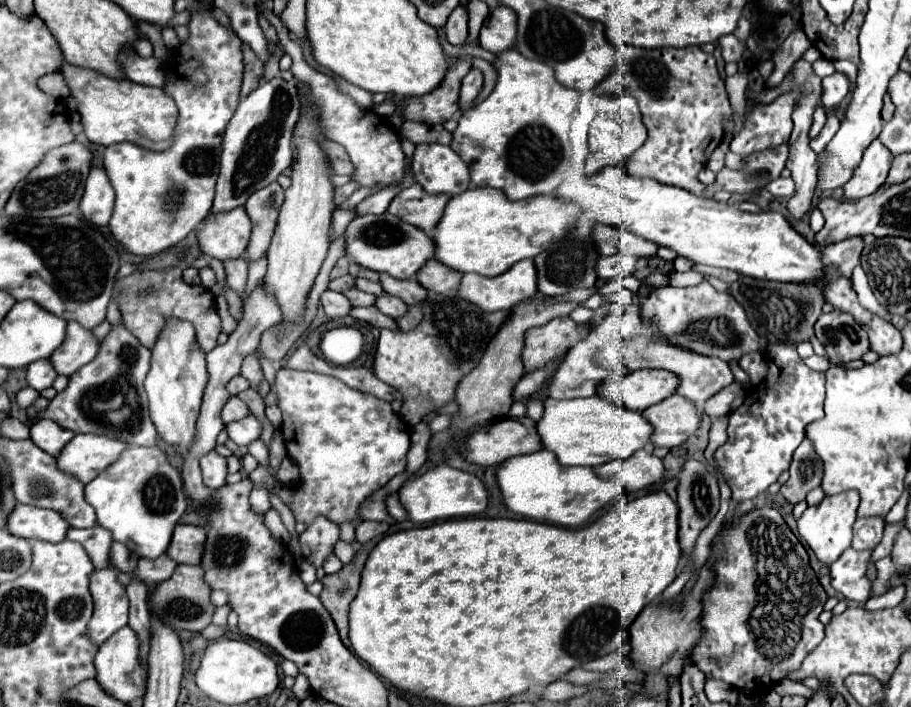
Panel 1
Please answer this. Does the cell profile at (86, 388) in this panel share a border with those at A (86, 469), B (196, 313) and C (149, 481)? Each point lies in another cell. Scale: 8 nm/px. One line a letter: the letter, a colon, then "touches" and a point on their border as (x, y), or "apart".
A: touches (104, 435)
B: touches (134, 336)
C: touches (144, 446)

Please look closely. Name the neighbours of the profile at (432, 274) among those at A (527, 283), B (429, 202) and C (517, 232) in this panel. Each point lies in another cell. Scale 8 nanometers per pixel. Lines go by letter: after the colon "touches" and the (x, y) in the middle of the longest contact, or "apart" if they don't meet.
A: touches (459, 284)
B: apart
C: touches (447, 266)

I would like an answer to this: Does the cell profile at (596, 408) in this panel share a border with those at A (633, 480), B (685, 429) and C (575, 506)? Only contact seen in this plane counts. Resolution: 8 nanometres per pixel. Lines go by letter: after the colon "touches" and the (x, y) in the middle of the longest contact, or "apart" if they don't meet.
A: touches (619, 458)
B: touches (650, 424)
C: touches (563, 464)

